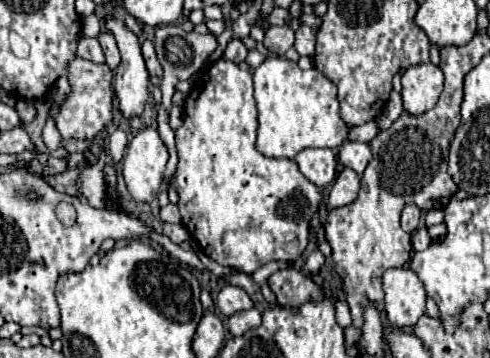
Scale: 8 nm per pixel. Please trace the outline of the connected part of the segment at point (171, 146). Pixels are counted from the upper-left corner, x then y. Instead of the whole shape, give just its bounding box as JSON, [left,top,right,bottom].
[155,24,217,182]

